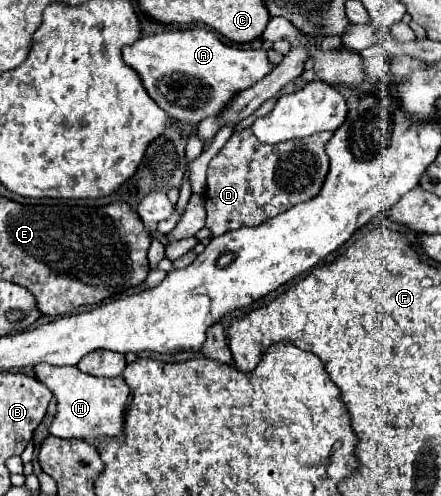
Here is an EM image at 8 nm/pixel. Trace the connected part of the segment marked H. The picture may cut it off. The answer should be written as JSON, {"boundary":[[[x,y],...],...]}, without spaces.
{"boundary":[[[36,365],[34,373],[36,379],[44,383],[56,397],[56,415],[50,425],[52,435],[62,439],[86,437],[86,441],[92,445],[96,445],[102,437],[122,435],[124,409],[130,389],[120,377],[92,377],[74,365]]]}

